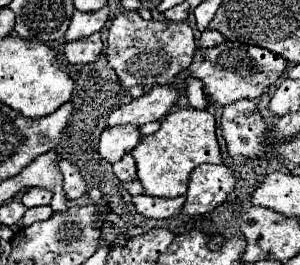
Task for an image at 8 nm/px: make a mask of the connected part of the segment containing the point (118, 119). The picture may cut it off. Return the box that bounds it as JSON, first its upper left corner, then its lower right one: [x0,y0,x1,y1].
[106,85,178,127]

